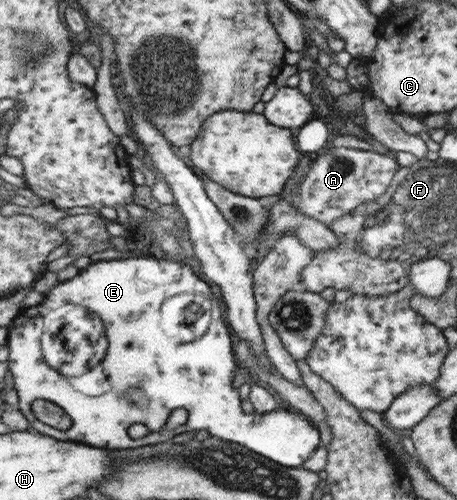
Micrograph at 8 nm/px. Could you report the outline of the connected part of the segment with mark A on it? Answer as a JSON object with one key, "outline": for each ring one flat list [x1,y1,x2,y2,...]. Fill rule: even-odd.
{"outline":[[325,146,323,154,319,154,309,166,295,190,295,203,298,212,318,220,328,226,344,214,353,212,365,202,372,202,382,196,391,176,395,174,397,164,393,157,376,153,374,150,357,150,356,148,337,148]]}

